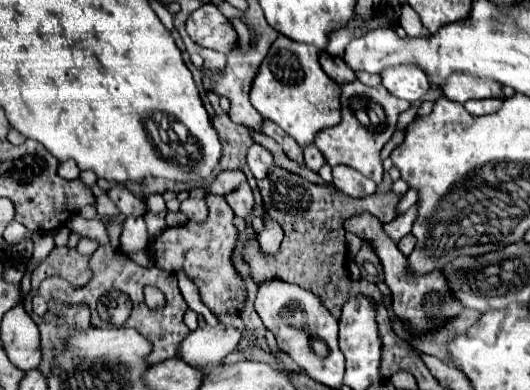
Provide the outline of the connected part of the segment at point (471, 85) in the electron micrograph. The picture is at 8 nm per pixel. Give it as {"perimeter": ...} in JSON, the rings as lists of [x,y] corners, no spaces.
{"perimeter":[[[454,73],[452,77],[446,79],[446,83],[442,83],[444,89],[444,97],[464,103],[468,99],[488,99],[488,97],[504,97],[502,95],[502,87],[488,81],[488,79],[476,79],[476,77],[468,77],[468,75],[460,75]]]}

